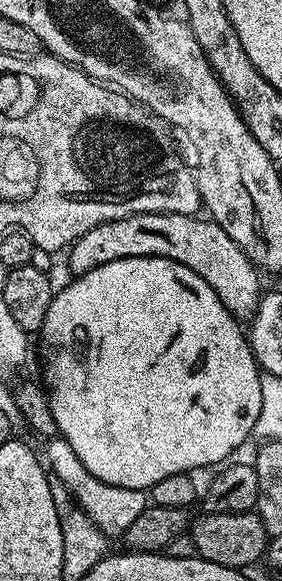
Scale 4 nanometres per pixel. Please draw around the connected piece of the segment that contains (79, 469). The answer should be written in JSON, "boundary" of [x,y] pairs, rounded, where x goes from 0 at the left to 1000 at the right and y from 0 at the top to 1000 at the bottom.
{"boundary":[[[209,750],[174,754],[160,768],[170,769],[149,775],[149,781],[181,814],[206,826],[220,826],[220,833],[255,849],[255,855],[298,876],[305,888],[319,888],[319,895],[355,907],[372,921],[436,921],[440,914],[461,909],[461,902],[475,902],[475,895],[489,895],[489,888],[504,888],[504,881],[528,871],[532,857],[514,845],[418,840],[404,833],[376,833],[376,826],[348,826],[348,819],[333,819],[305,806],[305,799],[277,792],[277,785],[262,785],[262,771],[248,771],[234,756]]]}

